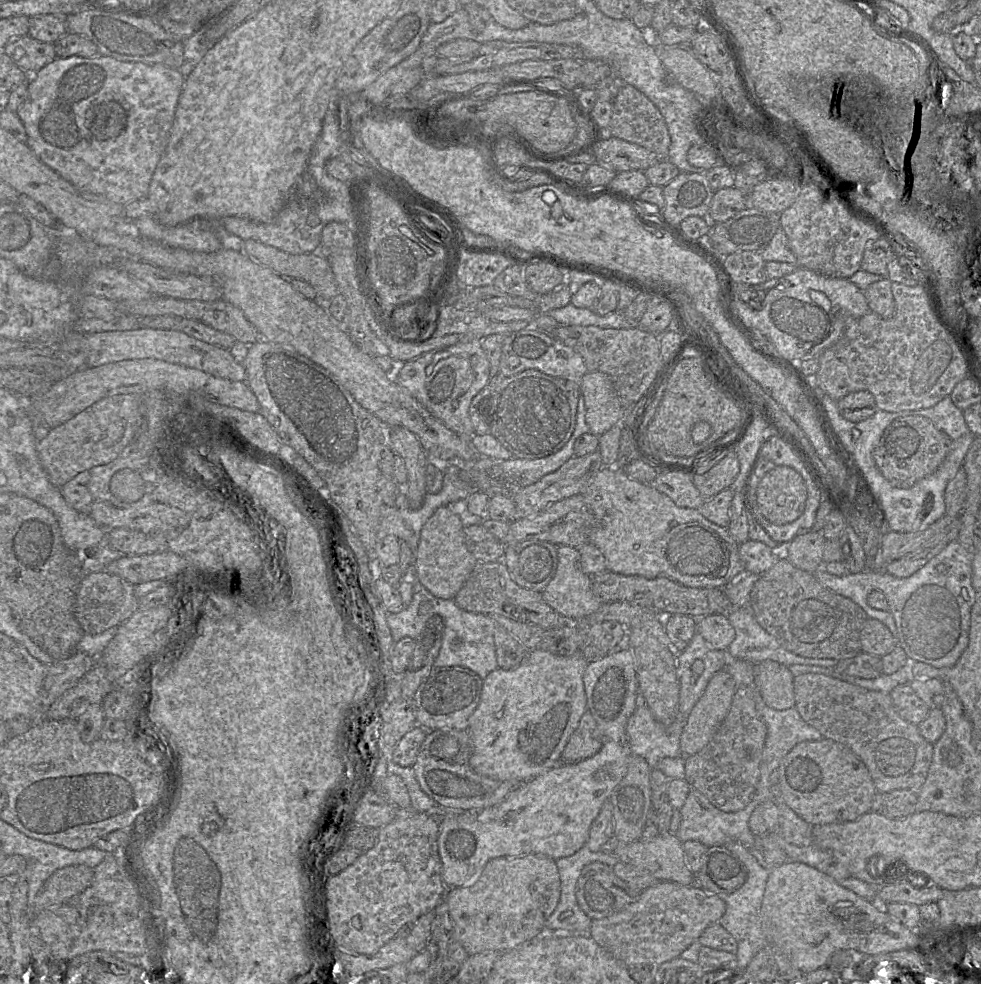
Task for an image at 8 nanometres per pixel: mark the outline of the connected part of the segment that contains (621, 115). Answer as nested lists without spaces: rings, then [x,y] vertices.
[[[621,83],[612,103],[612,116],[605,130],[607,135],[638,144],[666,159],[670,146],[670,136],[664,118],[658,108],[638,89],[628,83]]]

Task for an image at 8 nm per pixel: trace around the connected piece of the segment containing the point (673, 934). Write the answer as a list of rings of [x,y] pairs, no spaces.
[[[659,881],[642,891],[637,899],[602,919],[591,921],[589,936],[627,967],[635,964],[656,964],[680,957],[703,931],[719,922],[726,911],[723,896],[710,894],[697,884],[684,886]]]

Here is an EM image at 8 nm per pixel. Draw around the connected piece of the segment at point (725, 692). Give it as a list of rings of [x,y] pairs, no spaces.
[[[725,671],[716,672],[703,695],[690,712],[680,737],[680,749],[685,757],[702,750],[725,719],[736,684]]]

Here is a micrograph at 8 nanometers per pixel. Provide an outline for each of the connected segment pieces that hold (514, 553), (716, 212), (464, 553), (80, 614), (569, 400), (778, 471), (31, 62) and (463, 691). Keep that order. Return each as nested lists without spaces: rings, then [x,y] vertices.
[[[542,540],[512,543],[504,547],[502,562],[517,585],[541,593],[555,574],[557,546]]]
[[[735,187],[722,188],[713,192],[707,219],[711,223],[727,221],[748,204],[748,198]]]
[[[448,506],[439,507],[421,529],[414,567],[419,582],[435,597],[453,599],[461,589],[477,560],[468,550],[464,526]]]
[[[106,571],[93,572],[79,584],[74,606],[74,615],[85,634],[100,634],[112,627],[118,627],[139,609],[139,598],[135,595],[134,585],[122,577]]]
[[[535,369],[513,376],[497,374],[490,378],[490,434],[514,458],[539,459],[558,452],[570,439],[577,419],[580,382],[552,377]]]
[[[775,466],[757,487],[757,505],[762,516],[776,525],[799,518],[807,500],[807,488],[801,475],[789,466]]]
[[[28,34],[10,41],[2,52],[29,75],[57,58],[54,43],[38,41]]]
[[[462,666],[433,667],[413,696],[416,724],[426,730],[443,727],[467,730],[468,720],[479,703],[482,681]]]

